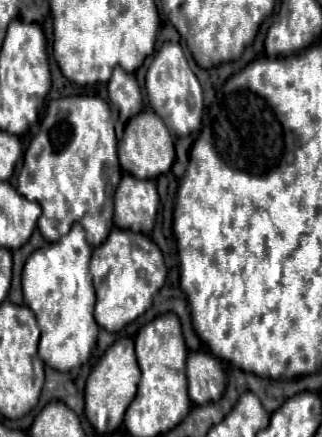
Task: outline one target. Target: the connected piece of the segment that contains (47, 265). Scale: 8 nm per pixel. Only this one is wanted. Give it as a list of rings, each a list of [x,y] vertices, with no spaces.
[[[75,223],[59,241],[33,251],[23,267],[25,305],[35,313],[41,329],[39,357],[57,371],[71,371],[87,363],[97,343],[99,325],[93,319],[95,291],[89,275],[91,251],[93,247],[87,243],[83,227]]]

